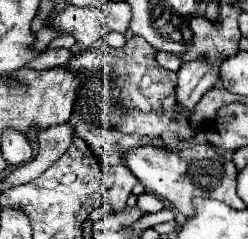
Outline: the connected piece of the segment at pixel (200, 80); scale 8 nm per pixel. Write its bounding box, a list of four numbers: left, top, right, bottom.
[178,60,218,108]

